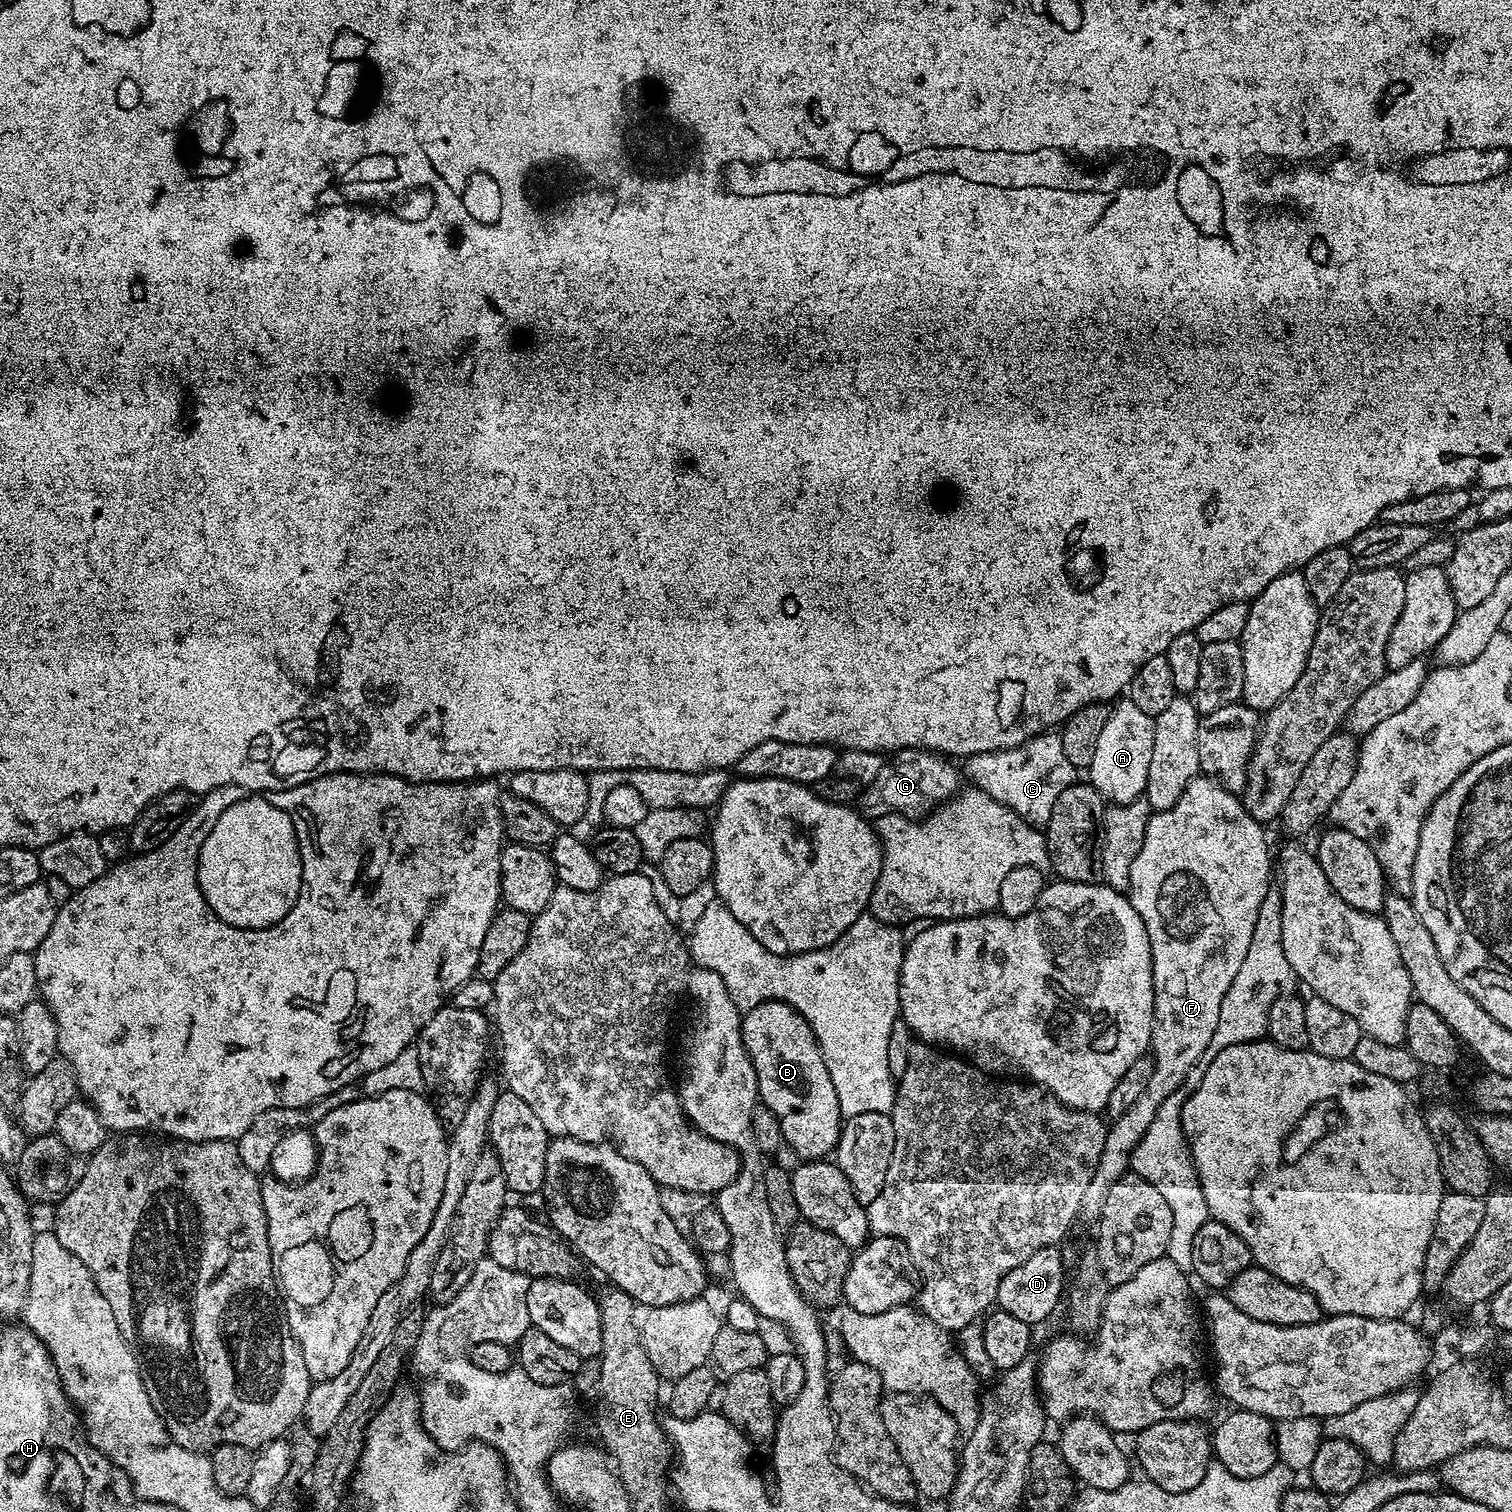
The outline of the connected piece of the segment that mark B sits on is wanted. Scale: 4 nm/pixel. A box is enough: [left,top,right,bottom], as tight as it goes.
[740,1000,842,1161]

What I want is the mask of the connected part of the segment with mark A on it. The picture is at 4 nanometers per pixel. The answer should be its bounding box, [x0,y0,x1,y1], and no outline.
[1086,698,1155,804]

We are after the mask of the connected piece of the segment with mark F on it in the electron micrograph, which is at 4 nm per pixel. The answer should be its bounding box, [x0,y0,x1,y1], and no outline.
[1081,774,1274,1214]

